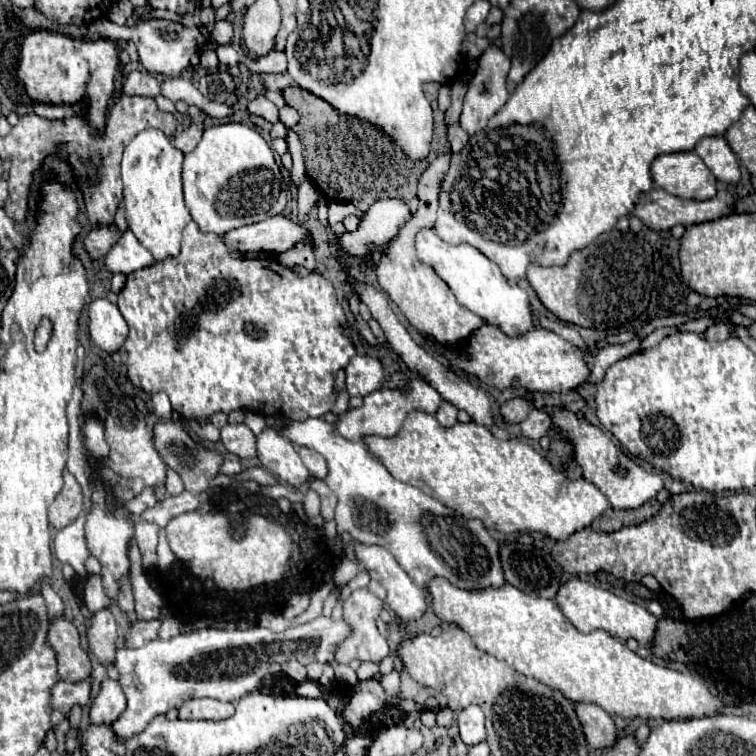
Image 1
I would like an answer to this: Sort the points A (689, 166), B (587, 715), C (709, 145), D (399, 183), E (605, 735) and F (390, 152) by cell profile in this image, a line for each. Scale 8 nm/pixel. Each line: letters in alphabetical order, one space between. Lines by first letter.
A
B E
C
D F

